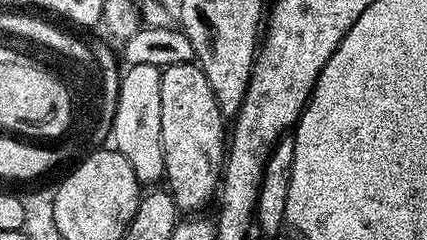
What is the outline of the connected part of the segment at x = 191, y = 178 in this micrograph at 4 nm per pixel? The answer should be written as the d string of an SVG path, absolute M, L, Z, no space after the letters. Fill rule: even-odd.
M195 62L163 69L160 89L166 188L177 209L189 208L189 213L196 214L213 203L220 187L226 159L226 117L218 110L218 102L214 102L214 90L210 90L206 74Z

